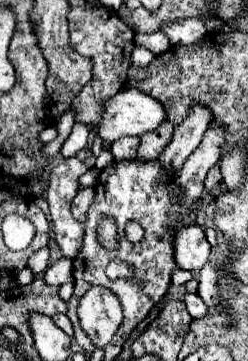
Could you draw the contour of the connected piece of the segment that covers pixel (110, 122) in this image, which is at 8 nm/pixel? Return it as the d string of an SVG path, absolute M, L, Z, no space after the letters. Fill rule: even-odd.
M123 88L103 102L103 114L95 130L101 140L115 142L121 136L141 136L151 132L163 120L163 104L139 90Z

